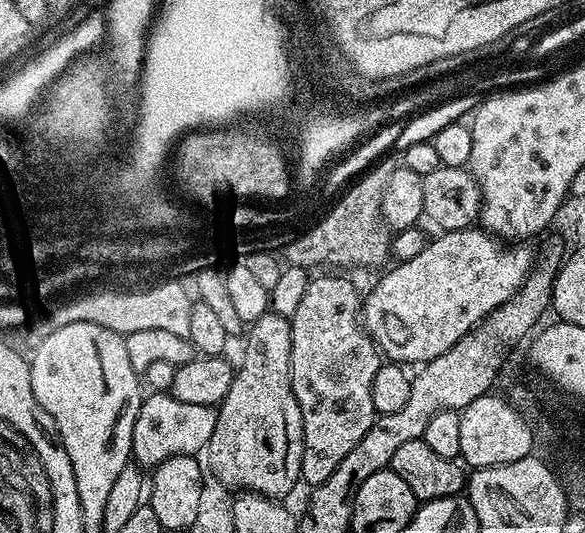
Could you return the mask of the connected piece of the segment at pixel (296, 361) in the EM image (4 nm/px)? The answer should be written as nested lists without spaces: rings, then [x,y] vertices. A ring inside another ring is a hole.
[[[311,276],[296,311],[288,320],[292,343],[290,378],[302,416],[301,480],[313,487],[324,483],[324,479],[328,479],[328,475],[340,467],[344,455],[348,455],[348,451],[352,451],[352,447],[356,447],[356,443],[368,435],[368,427],[372,427],[376,414],[370,388],[380,364],[380,350],[360,320],[360,293],[358,297],[353,283],[346,277]]]

